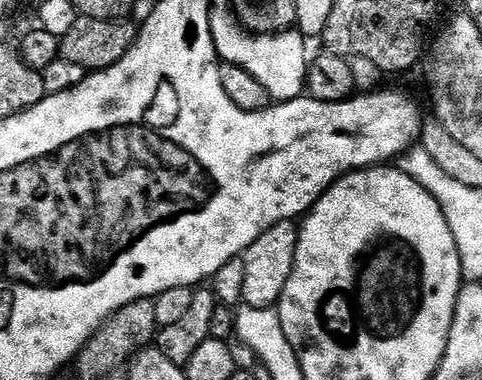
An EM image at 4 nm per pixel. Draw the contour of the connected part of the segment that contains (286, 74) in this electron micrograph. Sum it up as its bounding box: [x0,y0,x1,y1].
[213,20,306,101]

